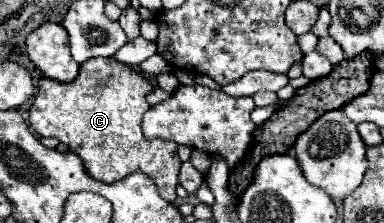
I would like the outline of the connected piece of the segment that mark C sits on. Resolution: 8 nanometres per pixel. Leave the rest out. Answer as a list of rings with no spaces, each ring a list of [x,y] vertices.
[[[91,58],[81,66],[79,76],[73,82],[57,82],[45,76],[39,78],[37,94],[29,108],[29,124],[39,136],[57,138],[59,142],[67,144],[73,154],[79,154],[87,174],[91,174],[95,180],[111,184],[139,170],[155,182],[159,196],[163,196],[167,202],[175,202],[177,198],[175,186],[179,184],[177,176],[181,168],[177,146],[167,140],[147,140],[143,138],[143,132],[141,132],[143,114],[149,110],[145,96],[151,90],[153,90],[153,84],[143,72],[135,72],[135,68],[125,66],[115,58]]]

